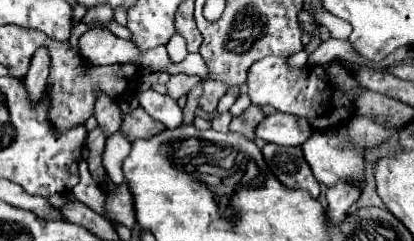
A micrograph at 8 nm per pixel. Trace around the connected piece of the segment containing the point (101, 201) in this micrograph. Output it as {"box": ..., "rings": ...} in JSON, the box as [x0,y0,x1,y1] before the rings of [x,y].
{"box":[72,161,106,215],"rings":[[[86,161],[79,162],[80,183],[72,189],[72,193],[78,197],[80,203],[90,207],[99,215],[104,215],[104,207],[106,202],[106,192],[102,193],[100,185],[94,183],[94,179],[90,177],[88,164]]]}

